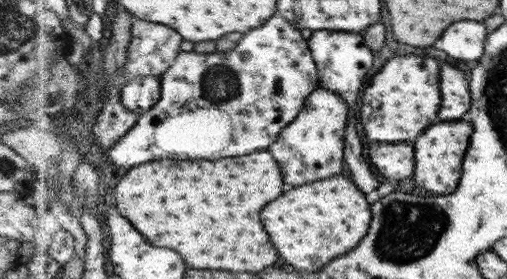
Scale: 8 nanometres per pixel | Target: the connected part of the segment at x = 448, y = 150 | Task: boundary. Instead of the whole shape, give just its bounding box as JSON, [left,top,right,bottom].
[413,122,473,194]

